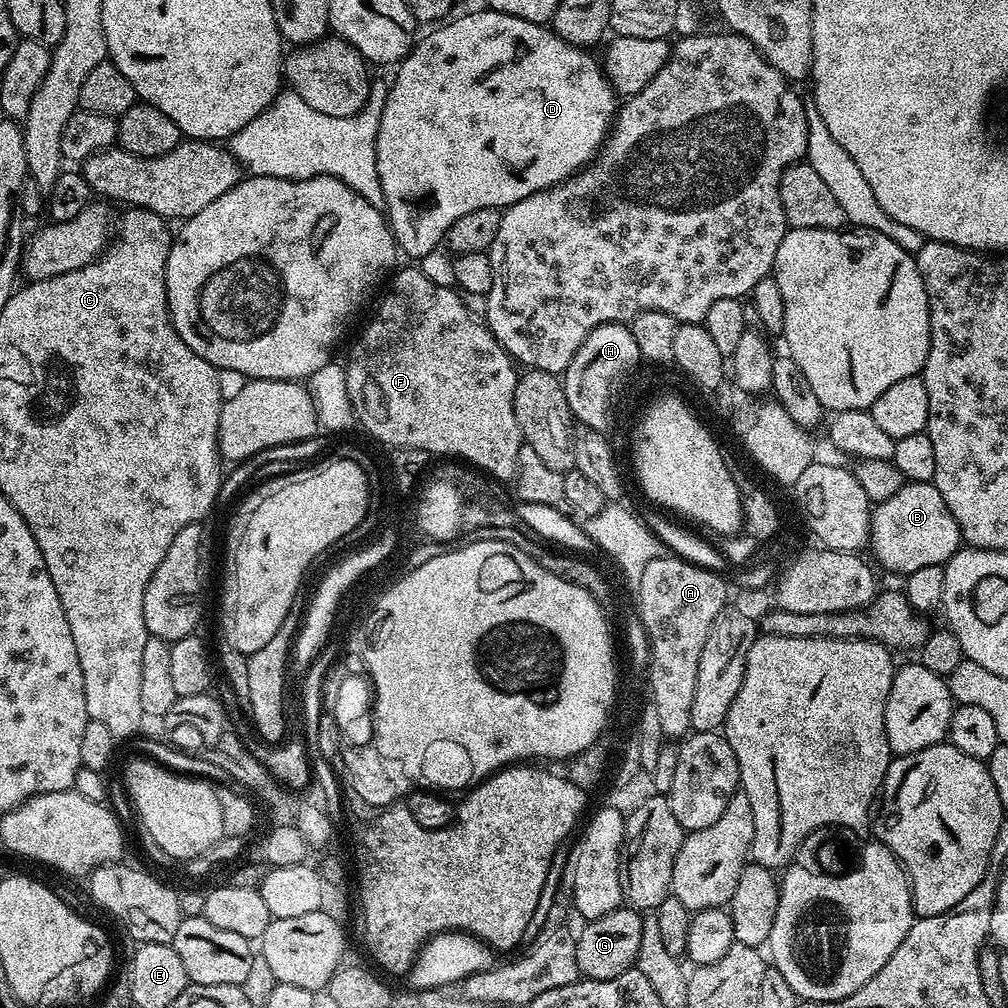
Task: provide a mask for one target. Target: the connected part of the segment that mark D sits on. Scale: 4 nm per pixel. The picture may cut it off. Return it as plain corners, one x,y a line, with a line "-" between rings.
491,10
484,12
468,12
457,18
453,24
441,23
433,27
429,36
421,35
413,43
412,51
400,61
395,69
396,77
391,77
389,96
385,109
381,114
381,126
377,136
377,170
378,180
382,182
386,219
392,227
396,238
396,247
408,256
428,256
436,247
445,243
450,226
462,218
462,214
470,214
470,210
479,208
506,209
514,202
522,202
522,198
530,198
530,194
553,188
563,180
569,180
581,168
592,163
597,152
604,147
609,131
618,111
618,97
612,89
608,77
599,59
591,55
591,51
575,48
566,42
551,27
526,22
526,18
514,18
510,14
502,14

